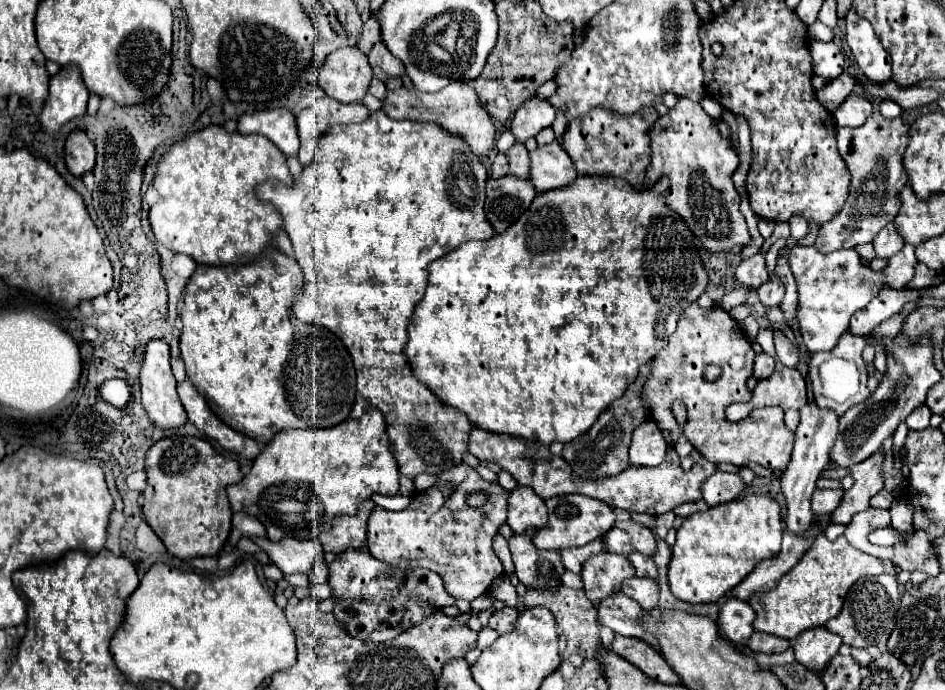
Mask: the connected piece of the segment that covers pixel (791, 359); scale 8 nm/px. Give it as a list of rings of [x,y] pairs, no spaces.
[[[780,329],[774,331],[774,345],[776,345],[778,361],[780,361],[782,365],[786,365],[786,367],[798,367],[800,351],[796,349],[796,345],[794,345]]]

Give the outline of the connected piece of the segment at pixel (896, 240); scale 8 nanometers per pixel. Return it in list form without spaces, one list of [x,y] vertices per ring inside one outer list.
[[[890,223],[890,225],[886,225],[886,229],[882,229],[878,233],[878,237],[872,241],[872,245],[874,245],[874,253],[878,259],[888,259],[904,247],[904,241],[900,241],[900,237],[894,229],[894,223]]]

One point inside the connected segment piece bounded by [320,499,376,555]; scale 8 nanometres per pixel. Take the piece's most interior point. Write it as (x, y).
(349, 532)

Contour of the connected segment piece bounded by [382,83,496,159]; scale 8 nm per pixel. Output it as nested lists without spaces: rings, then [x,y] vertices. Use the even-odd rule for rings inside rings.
[[[450,83],[446,89],[435,93],[425,93],[418,89],[387,90],[387,97],[383,104],[384,112],[395,120],[408,119],[408,121],[416,121],[416,123],[434,123],[439,125],[456,137],[462,137],[466,141],[466,145],[472,149],[472,153],[480,159],[488,157],[492,145],[494,145],[494,137],[496,137],[496,125],[492,123],[488,111],[482,107],[482,103],[478,103],[476,91],[468,85],[468,83]]]

